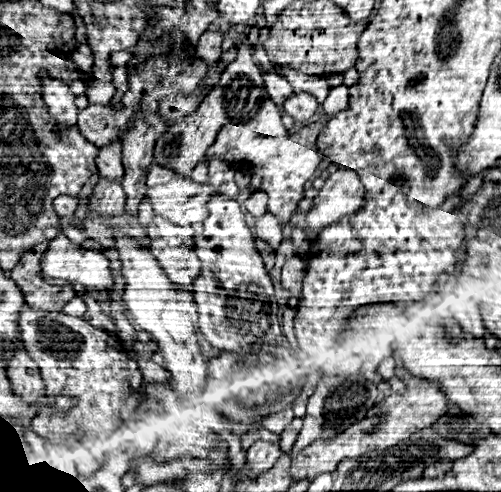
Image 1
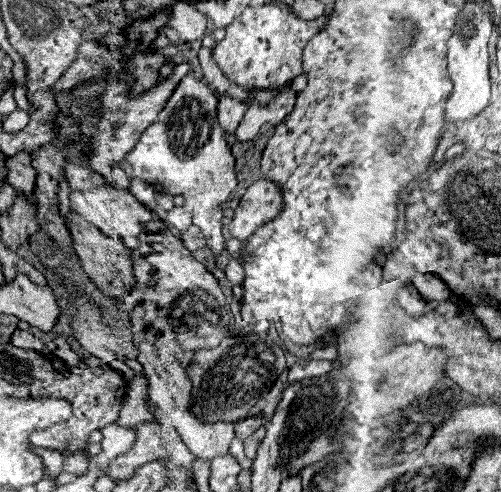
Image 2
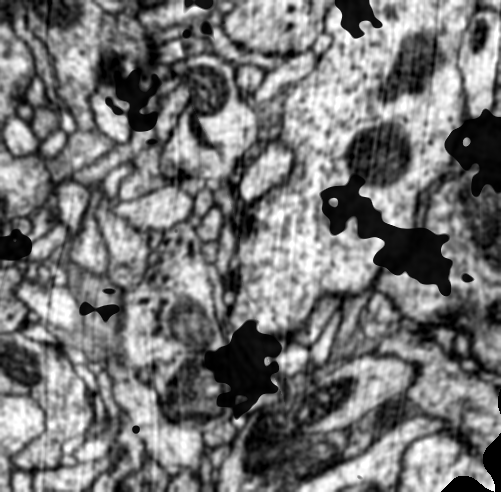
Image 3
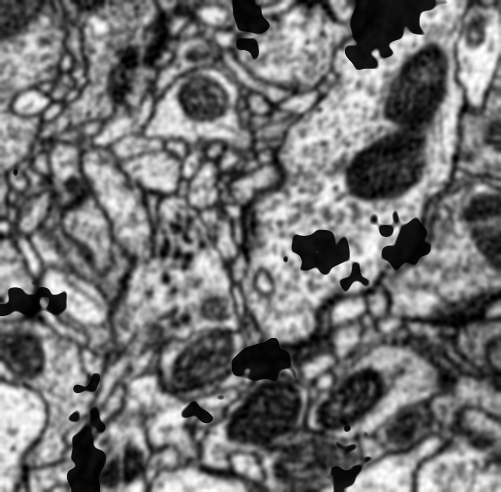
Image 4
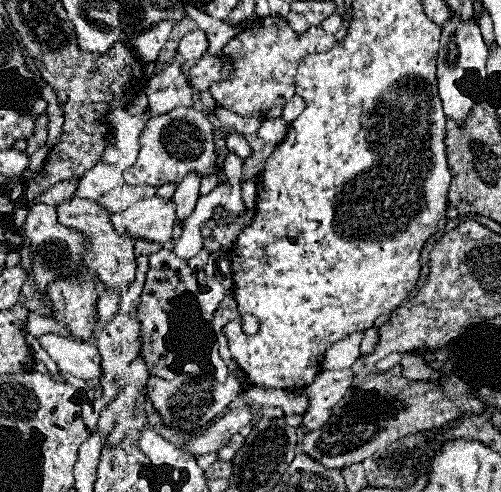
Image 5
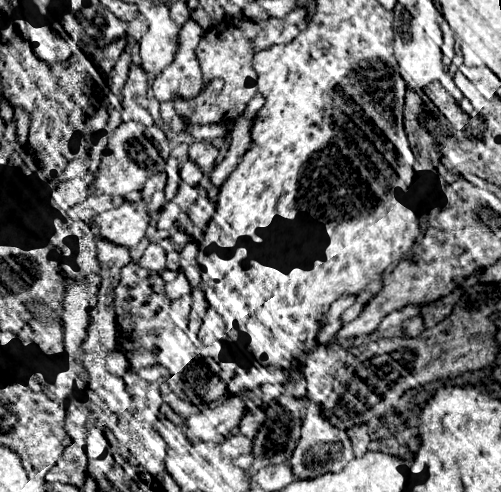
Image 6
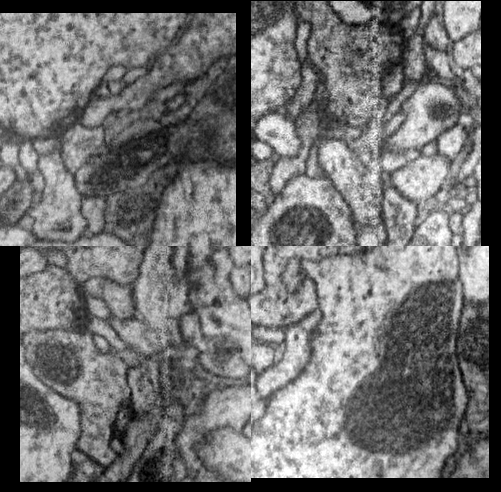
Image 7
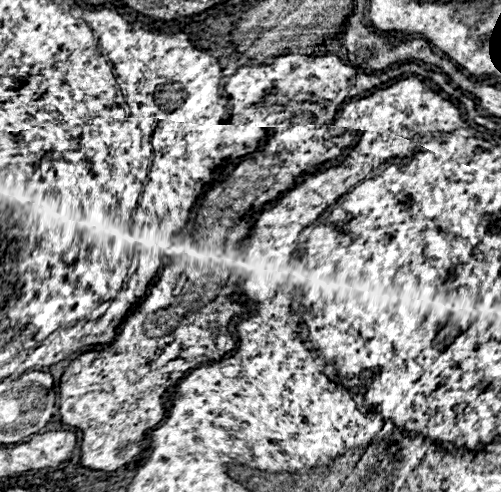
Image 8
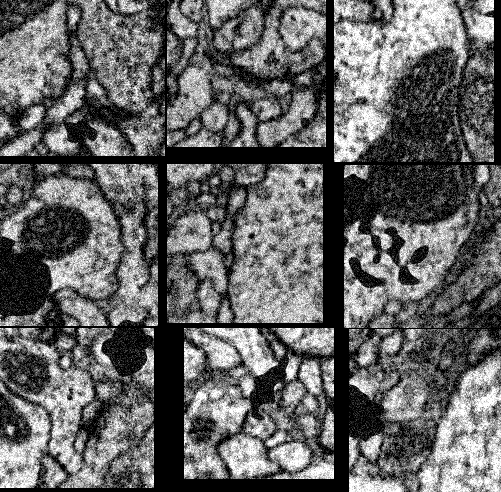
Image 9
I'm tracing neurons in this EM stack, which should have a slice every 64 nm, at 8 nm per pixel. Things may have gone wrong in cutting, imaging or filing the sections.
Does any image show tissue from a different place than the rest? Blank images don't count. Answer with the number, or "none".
8

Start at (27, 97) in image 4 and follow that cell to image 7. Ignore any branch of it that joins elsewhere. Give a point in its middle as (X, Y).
(279, 131)

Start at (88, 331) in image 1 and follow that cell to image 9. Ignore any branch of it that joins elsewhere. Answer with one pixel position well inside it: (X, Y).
(32, 369)

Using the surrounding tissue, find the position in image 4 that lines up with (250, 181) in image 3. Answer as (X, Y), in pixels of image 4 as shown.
(248, 190)

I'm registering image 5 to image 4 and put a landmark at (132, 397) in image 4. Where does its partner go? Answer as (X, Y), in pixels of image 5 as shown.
(132, 445)

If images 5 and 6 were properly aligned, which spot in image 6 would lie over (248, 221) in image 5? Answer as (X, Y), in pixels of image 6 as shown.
(213, 220)

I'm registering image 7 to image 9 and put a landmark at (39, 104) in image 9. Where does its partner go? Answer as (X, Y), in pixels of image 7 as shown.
(271, 113)

